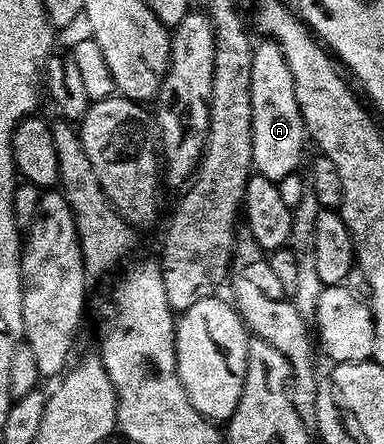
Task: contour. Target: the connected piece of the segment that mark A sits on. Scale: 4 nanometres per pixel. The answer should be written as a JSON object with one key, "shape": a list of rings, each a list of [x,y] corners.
{"shape":[[[271,40],[257,41],[252,47],[250,104],[252,105],[252,164],[255,173],[266,176],[278,184],[286,176],[297,173],[301,169],[300,161],[304,158],[306,131],[302,112],[298,108],[298,96],[294,96],[294,76],[290,76],[290,64],[286,64],[286,56],[280,45]]]}

